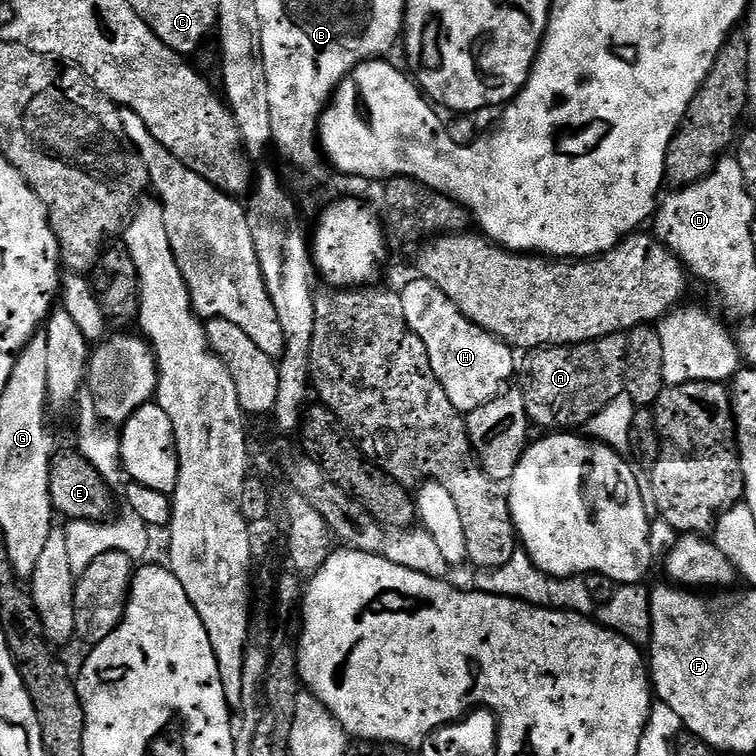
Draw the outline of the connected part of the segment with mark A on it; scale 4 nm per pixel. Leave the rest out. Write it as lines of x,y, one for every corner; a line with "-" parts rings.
627,335
603,336
587,340
585,344
566,344
534,348
523,353
518,360
518,389
524,396
525,410
533,425
544,430
576,430
588,423
596,414
608,406
614,398
624,394
624,371
626,370

